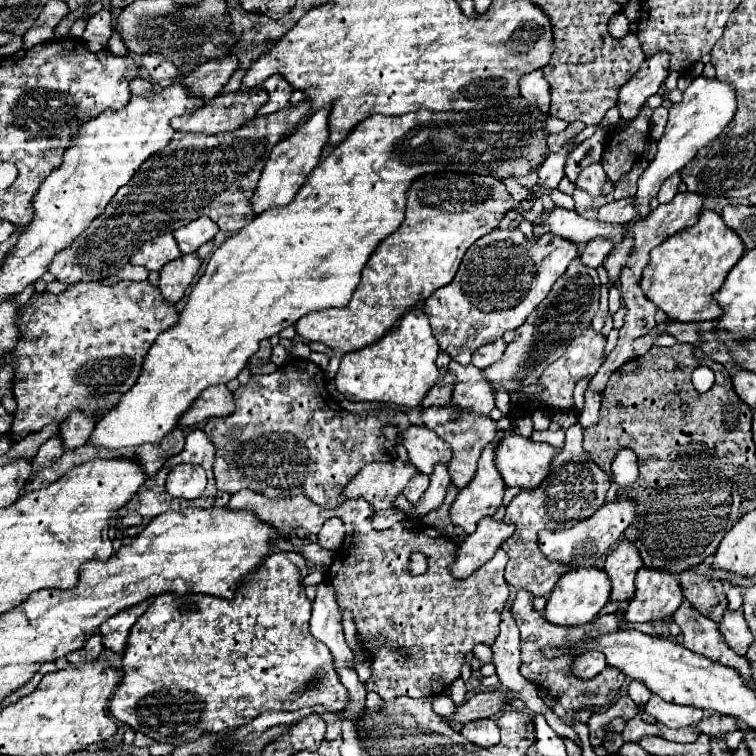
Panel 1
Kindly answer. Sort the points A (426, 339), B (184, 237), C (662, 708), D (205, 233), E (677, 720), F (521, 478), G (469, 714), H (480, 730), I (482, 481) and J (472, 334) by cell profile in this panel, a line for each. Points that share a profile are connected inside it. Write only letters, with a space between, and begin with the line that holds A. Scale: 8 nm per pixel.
A
B D
C E
F
G
H
I
J

